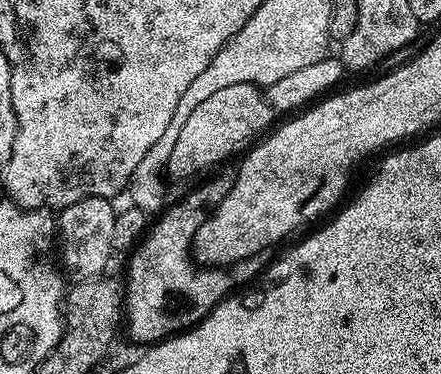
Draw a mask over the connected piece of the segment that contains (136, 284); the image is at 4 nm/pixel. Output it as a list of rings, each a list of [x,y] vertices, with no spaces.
[[[217,175],[202,187],[187,192],[178,203],[170,202],[154,218],[158,218],[154,223],[152,220],[141,242],[128,256],[129,268],[123,274],[123,327],[129,330],[135,342],[152,345],[168,339],[170,335],[188,331],[214,311],[217,304],[234,294],[235,289],[244,288],[258,278],[256,258],[242,259],[228,269],[222,269],[200,267],[191,254],[195,233],[221,204],[229,185],[228,178]]]

